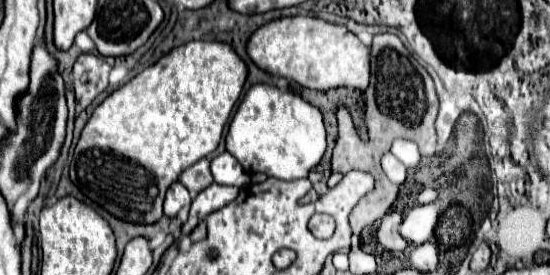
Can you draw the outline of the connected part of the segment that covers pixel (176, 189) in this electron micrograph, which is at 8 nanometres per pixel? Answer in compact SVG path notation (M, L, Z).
M181 182L171 184L167 190L167 196L165 196L165 216L173 218L173 216L177 216L177 212L183 206L189 206L189 204L191 204L191 198L189 198L187 188Z

